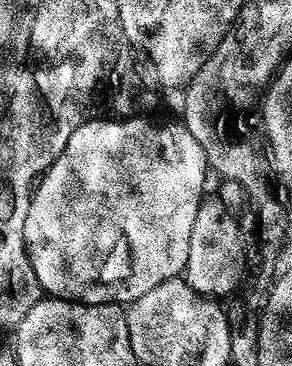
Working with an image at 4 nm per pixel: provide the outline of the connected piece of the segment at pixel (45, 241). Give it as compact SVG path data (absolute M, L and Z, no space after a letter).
M143 116L99 121L93 119L82 123L70 135L62 155L54 159L49 169L43 170L42 176L35 182L28 198L28 210L24 223L24 250L28 253L28 266L36 276L36 282L49 297L61 297L67 301L81 301L87 305L94 303L131 303L137 301L146 291L154 291L158 283L166 283L171 277L180 277L188 266L190 255L190 230L197 207L205 194L204 180L210 177L208 160L202 147L190 135L183 123L176 125L155 125L152 121L143 121Z

